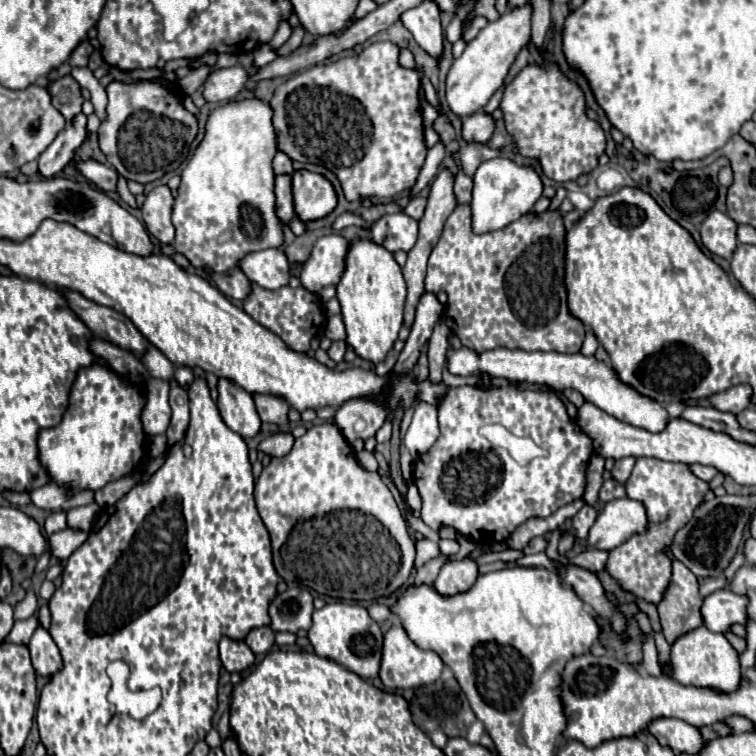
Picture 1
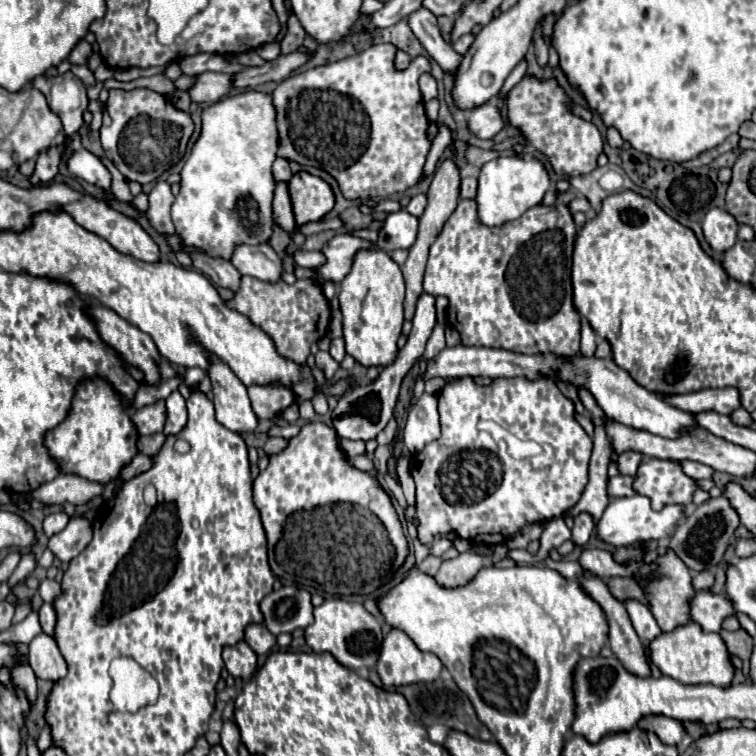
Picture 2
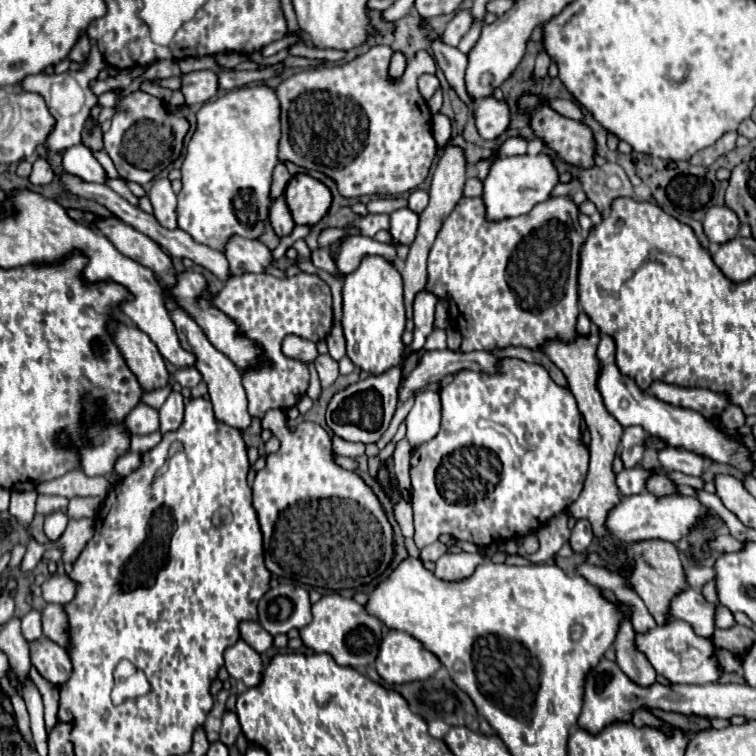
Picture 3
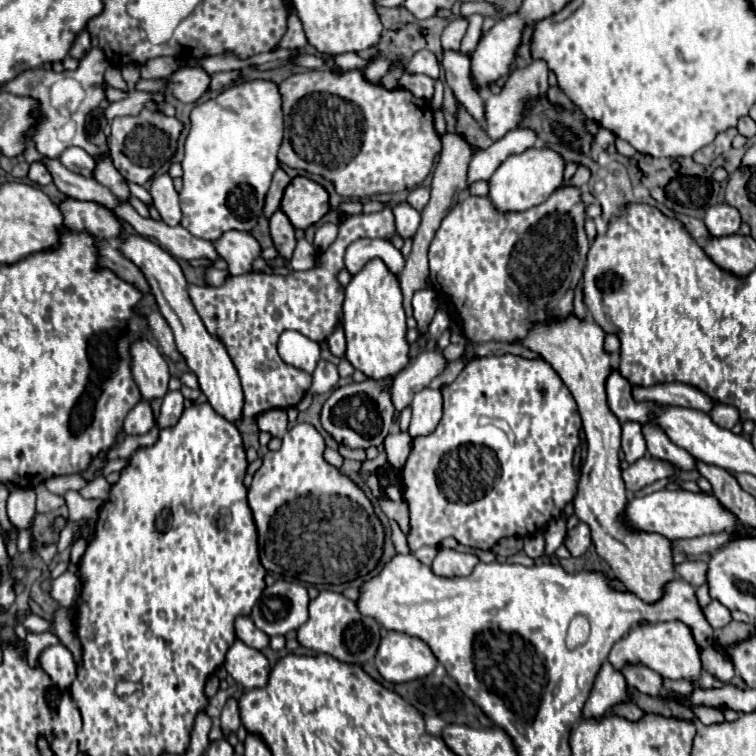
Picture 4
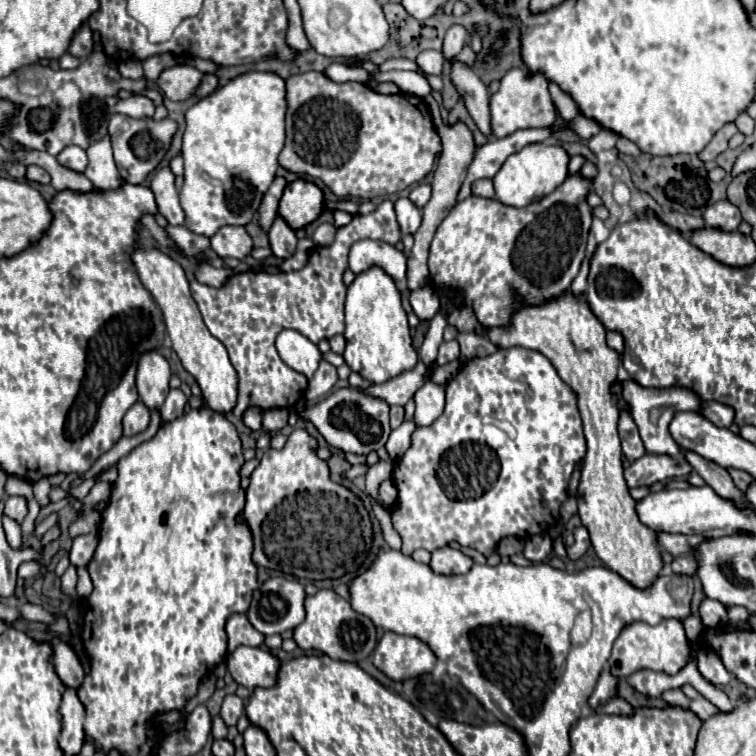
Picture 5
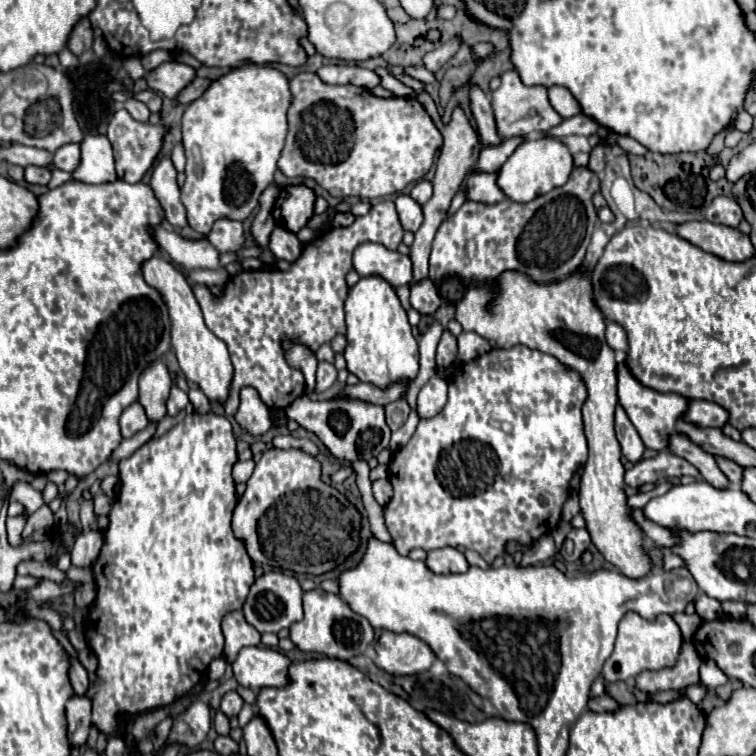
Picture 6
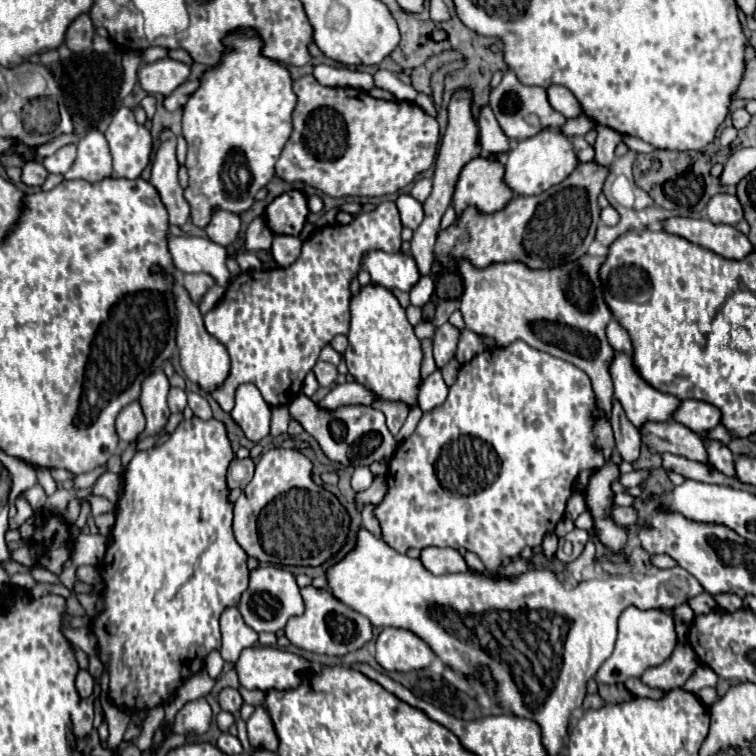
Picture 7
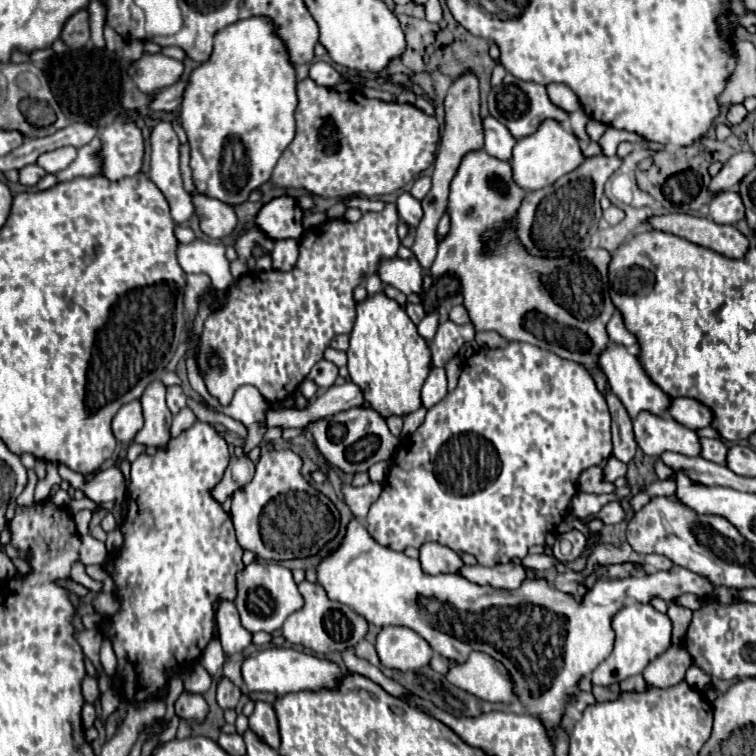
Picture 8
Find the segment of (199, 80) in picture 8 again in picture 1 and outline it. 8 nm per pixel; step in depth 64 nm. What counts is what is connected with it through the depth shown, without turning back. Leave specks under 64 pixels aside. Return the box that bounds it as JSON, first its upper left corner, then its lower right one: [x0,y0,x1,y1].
[172,98,284,274]

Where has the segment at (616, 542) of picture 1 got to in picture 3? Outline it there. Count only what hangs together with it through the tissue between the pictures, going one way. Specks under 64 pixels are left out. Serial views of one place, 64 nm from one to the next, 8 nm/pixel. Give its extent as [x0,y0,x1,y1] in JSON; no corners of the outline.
[606,492,704,544]

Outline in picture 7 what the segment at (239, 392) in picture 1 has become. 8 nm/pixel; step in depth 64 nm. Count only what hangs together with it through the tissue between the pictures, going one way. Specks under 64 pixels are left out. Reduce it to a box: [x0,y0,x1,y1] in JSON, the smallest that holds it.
[172,278,230,394]

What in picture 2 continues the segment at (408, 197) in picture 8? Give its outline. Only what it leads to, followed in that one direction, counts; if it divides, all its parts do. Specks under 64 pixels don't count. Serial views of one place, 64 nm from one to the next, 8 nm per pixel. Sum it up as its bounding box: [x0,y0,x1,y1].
[376,210,418,252]

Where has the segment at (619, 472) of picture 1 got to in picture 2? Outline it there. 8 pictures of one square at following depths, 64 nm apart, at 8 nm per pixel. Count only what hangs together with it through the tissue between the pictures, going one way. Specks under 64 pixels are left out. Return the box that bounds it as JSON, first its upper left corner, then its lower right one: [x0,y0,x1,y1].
[618,452,642,476]

